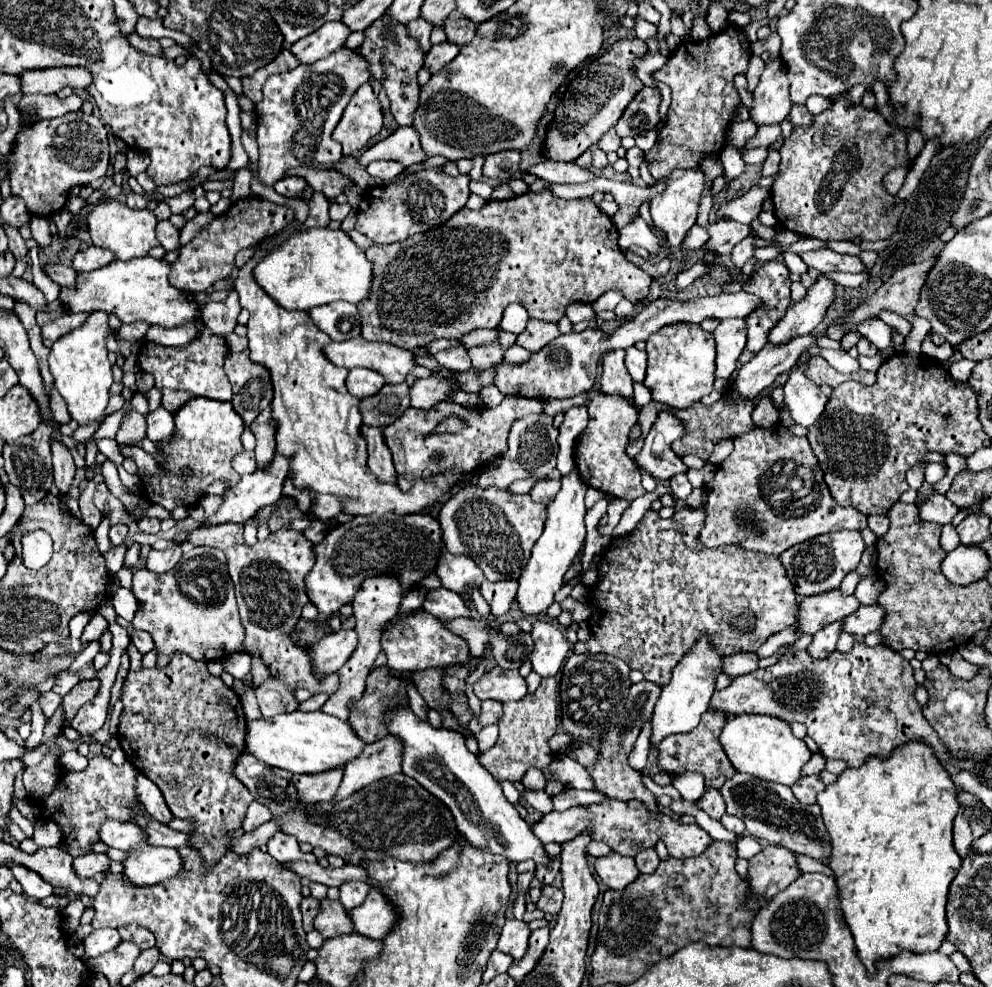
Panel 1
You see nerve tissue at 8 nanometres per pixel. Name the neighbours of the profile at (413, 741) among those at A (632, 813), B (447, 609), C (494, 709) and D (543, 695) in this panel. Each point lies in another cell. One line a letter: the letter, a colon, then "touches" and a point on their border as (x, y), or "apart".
A: touches (536, 835)
B: apart
C: apart
D: touches (486, 768)

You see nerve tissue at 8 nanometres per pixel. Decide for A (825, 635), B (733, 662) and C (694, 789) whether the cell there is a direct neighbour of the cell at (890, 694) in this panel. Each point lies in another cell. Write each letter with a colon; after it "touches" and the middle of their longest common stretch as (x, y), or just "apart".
A: touches (819, 657)
B: touches (745, 673)
C: apart

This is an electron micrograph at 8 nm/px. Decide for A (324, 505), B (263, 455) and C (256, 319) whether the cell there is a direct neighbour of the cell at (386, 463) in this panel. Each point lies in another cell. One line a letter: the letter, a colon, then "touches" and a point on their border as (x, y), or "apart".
A: apart
B: apart
C: touches (367, 460)

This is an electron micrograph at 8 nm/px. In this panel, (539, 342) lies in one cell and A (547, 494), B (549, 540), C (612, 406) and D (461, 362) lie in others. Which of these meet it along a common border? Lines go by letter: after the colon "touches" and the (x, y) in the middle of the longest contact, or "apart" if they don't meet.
A: apart
B: apart
C: apart
D: apart

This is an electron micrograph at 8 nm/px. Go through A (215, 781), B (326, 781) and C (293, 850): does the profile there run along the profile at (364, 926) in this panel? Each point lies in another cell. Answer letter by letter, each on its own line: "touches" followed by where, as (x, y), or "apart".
A: apart
B: apart
C: apart

